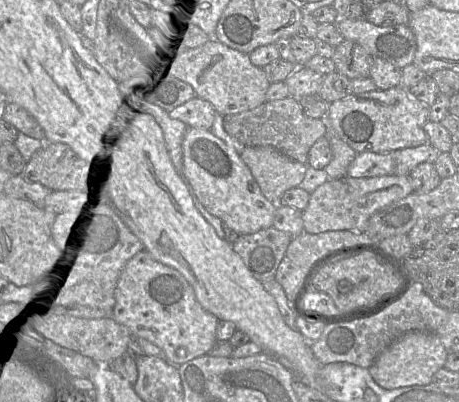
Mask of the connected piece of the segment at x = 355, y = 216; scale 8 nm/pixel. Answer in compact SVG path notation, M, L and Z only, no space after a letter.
M408 175L329 179L310 194L310 201L302 211L304 232L318 234L347 230L365 232L369 219L379 210L413 193Z

